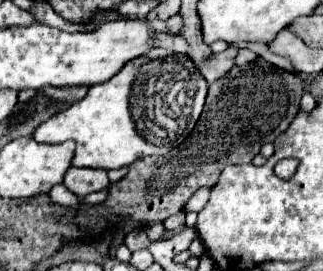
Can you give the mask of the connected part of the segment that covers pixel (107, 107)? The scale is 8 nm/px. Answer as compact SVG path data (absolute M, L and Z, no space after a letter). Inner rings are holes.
M157 47L137 59L131 59L129 63L125 63L123 69L117 75L113 75L109 81L89 87L89 93L81 101L73 103L71 107L53 115L49 121L41 123L35 129L33 139L37 143L63 143L65 139L73 139L76 148L72 166L121 169L147 155L167 155L171 149L181 145L185 141L185 137L193 131L193 127L201 115L205 95L207 95L207 83L205 83L203 75L199 73L199 69L193 65L193 61L183 53L173 53L173 51ZM141 67L147 67L147 103L143 103L143 101L139 103L139 99L135 103L135 99L133 99L135 89L137 89L137 87L133 87L133 81L137 77L141 77L139 75Z

